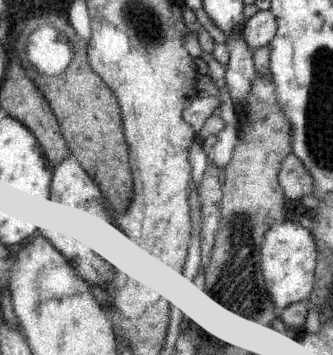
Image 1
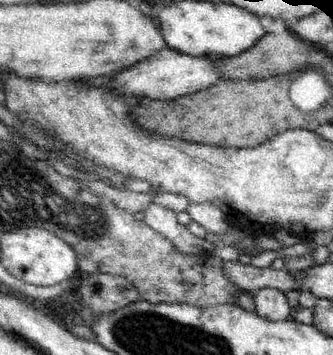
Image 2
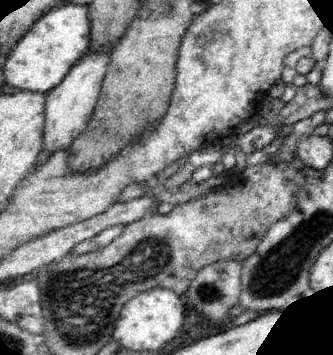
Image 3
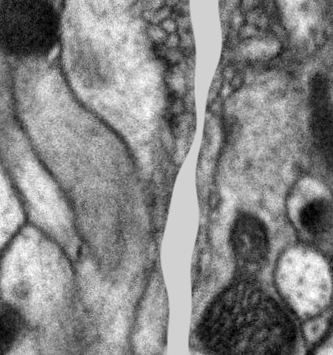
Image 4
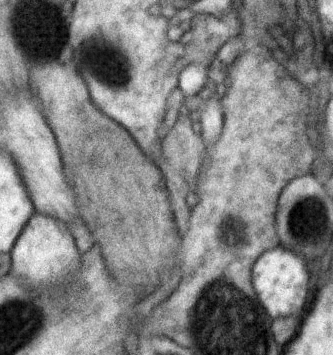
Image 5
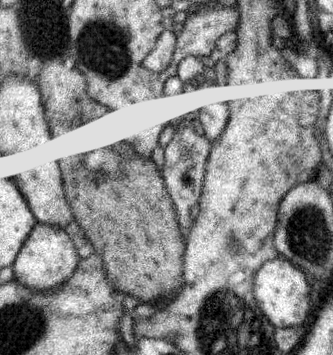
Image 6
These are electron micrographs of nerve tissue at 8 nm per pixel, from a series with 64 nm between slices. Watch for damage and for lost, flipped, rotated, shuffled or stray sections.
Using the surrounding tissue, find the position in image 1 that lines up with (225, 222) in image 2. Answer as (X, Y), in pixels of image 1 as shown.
(194, 99)

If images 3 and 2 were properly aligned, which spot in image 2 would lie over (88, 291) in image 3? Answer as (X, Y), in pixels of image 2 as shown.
(27, 190)

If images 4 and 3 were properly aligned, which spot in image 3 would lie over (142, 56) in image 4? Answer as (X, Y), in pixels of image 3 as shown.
(248, 88)

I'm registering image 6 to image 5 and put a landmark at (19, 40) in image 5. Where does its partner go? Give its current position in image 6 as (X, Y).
(23, 31)

